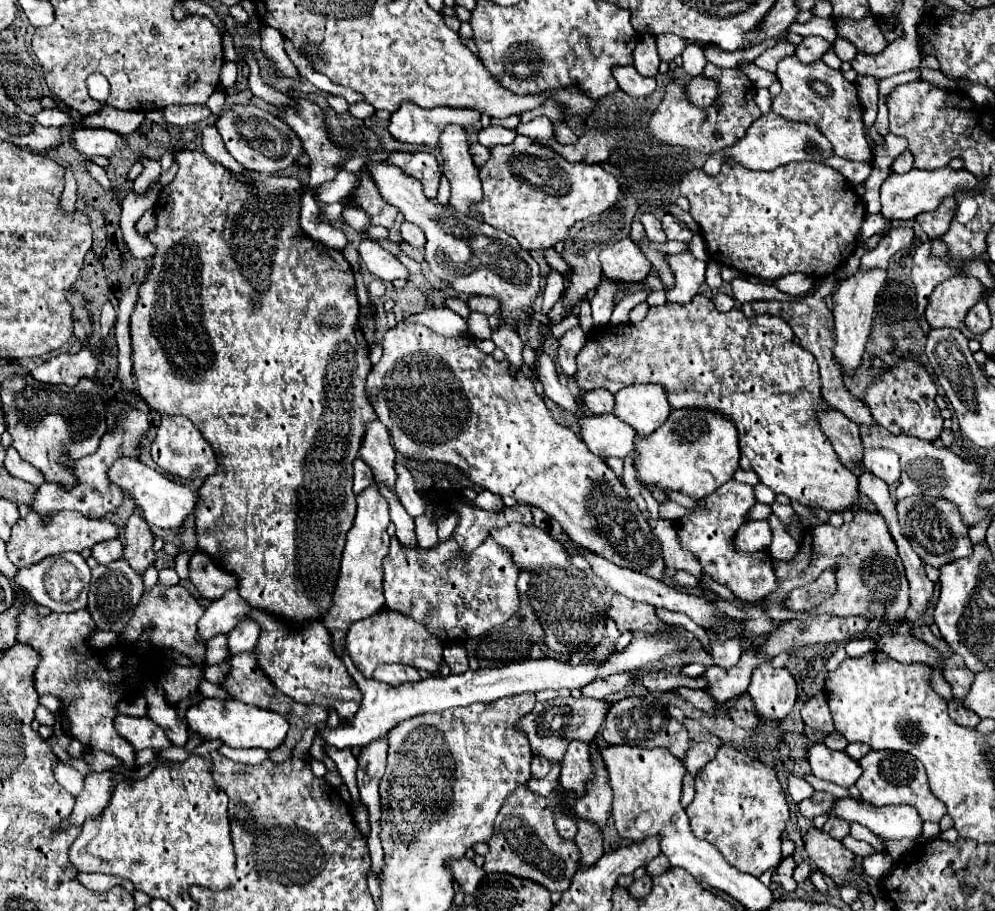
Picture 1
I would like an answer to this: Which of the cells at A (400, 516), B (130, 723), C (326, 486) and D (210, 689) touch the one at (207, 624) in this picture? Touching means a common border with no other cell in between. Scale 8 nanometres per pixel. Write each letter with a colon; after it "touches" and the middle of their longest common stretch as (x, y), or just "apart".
A: apart
B: apart
C: touches (243, 598)
D: apart

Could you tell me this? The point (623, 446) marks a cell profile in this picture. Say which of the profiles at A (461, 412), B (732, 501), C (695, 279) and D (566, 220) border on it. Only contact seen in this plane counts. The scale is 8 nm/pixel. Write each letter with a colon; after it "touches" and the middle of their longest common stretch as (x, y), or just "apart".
A: touches (587, 446)
B: apart
C: apart
D: apart

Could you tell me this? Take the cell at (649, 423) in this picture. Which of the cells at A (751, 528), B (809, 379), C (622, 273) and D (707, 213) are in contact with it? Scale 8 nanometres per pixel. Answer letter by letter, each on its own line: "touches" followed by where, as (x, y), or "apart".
A: apart
B: touches (649, 383)
C: apart
D: apart

